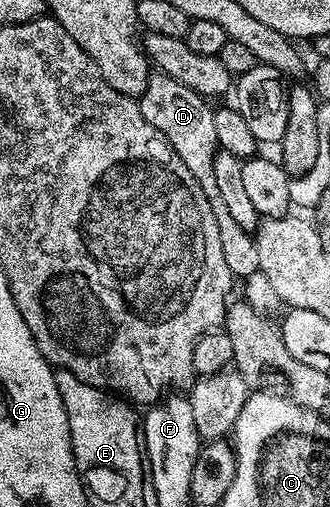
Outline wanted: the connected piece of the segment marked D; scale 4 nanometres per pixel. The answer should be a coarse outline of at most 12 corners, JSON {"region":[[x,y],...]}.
{"region":[[152,73],[138,97],[202,185],[233,276],[259,271],[253,236],[214,182],[213,108],[174,77]]}

